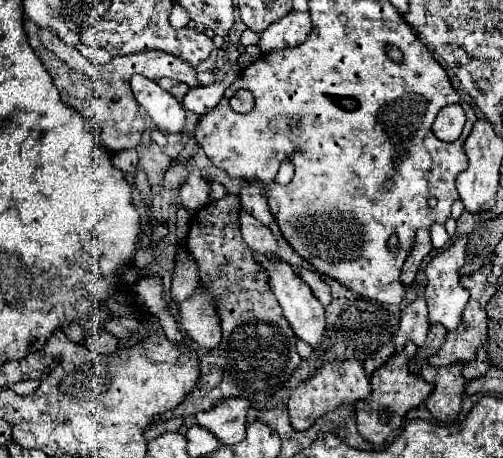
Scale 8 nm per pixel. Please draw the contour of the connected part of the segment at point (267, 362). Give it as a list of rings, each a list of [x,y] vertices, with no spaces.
[[[225,195],[223,199],[201,207],[191,219],[187,249],[197,261],[203,289],[217,299],[223,339],[217,349],[211,349],[201,357],[201,377],[193,391],[175,411],[155,417],[155,423],[173,417],[185,419],[199,411],[209,411],[219,399],[227,397],[243,397],[251,403],[267,401],[283,389],[285,381],[301,363],[295,349],[295,333],[269,289],[267,275],[255,263],[251,249],[243,245],[239,207],[241,203],[237,195]]]

